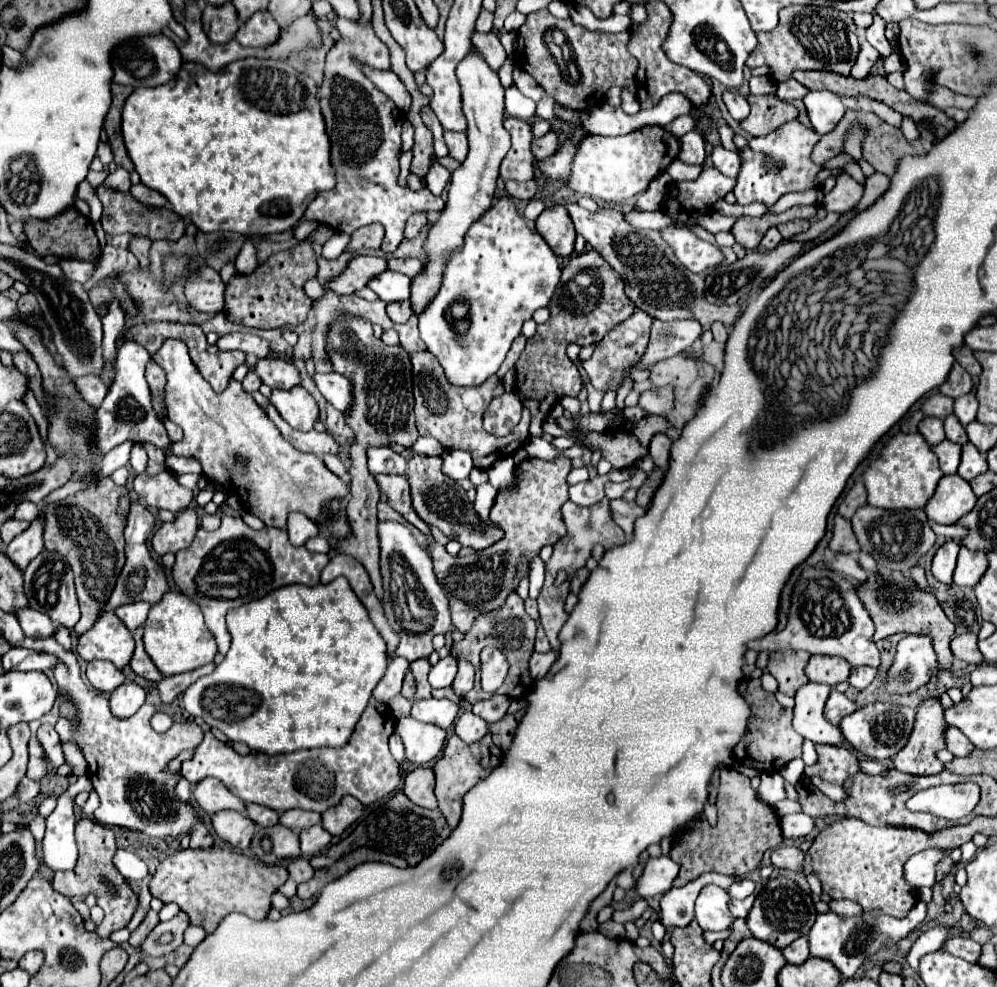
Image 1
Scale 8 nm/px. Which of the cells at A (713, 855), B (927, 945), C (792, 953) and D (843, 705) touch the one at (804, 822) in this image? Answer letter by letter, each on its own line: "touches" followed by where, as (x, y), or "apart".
A: touches (780, 828)
B: apart
C: apart
D: apart

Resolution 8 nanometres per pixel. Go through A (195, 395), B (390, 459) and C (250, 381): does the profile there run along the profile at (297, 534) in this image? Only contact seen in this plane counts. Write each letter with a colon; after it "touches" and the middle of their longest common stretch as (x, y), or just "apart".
A: touches (304, 514)
B: apart
C: apart

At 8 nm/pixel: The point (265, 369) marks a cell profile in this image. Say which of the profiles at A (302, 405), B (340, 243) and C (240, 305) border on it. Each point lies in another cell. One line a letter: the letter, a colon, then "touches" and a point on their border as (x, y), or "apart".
A: touches (286, 388)
B: apart
C: apart

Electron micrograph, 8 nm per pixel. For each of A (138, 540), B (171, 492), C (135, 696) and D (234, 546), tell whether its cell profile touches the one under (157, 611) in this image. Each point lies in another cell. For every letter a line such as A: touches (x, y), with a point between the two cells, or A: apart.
A: touches (161, 598)
B: apart
C: apart
D: touches (202, 616)

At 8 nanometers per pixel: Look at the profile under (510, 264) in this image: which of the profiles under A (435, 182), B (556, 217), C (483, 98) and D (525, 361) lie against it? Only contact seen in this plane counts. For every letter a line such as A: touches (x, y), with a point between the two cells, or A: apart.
A: apart
B: touches (546, 243)
C: touches (448, 256)
D: touches (554, 289)

